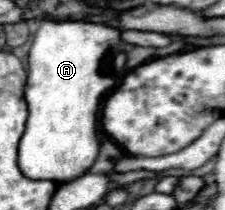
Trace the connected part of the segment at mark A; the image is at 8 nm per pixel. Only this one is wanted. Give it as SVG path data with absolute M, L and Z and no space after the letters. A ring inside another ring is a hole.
M41 20L29 52L29 78L25 86L25 100L29 106L29 116L25 122L25 132L19 140L19 170L29 180L51 180L57 184L69 184L95 164L99 156L97 140L97 116L99 104L105 94L115 86L119 74L125 70L125 54L121 50L121 30L91 24L91 22L55 22Z

